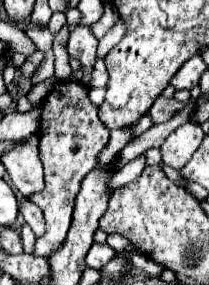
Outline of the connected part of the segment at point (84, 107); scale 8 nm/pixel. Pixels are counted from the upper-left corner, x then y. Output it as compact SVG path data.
M79 81L55 83L43 107L45 109L39 127L39 151L45 167L45 189L31 195L29 199L41 207L47 221L45 235L37 239L35 255L53 257L61 249L61 243L65 243L65 237L69 233L73 201L79 193L79 183L95 167L99 151L109 141L109 129L105 129L105 125L101 123L97 107L89 99L89 91Z

